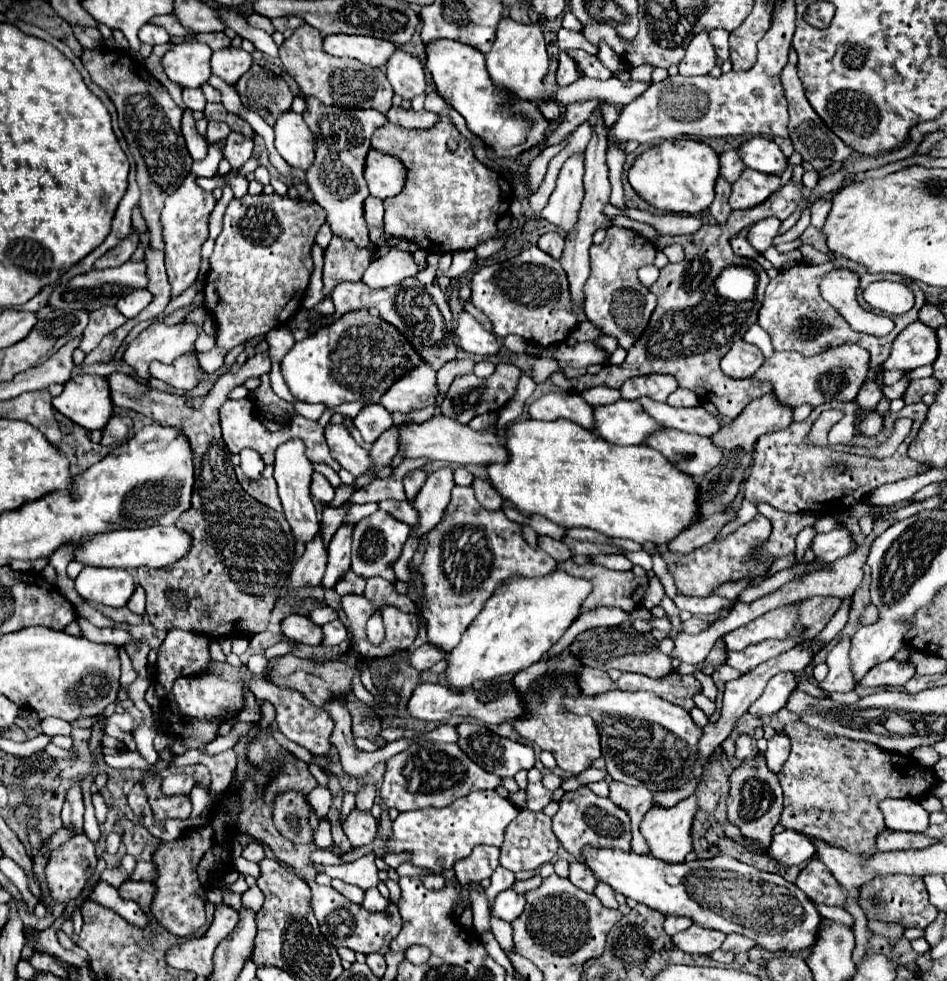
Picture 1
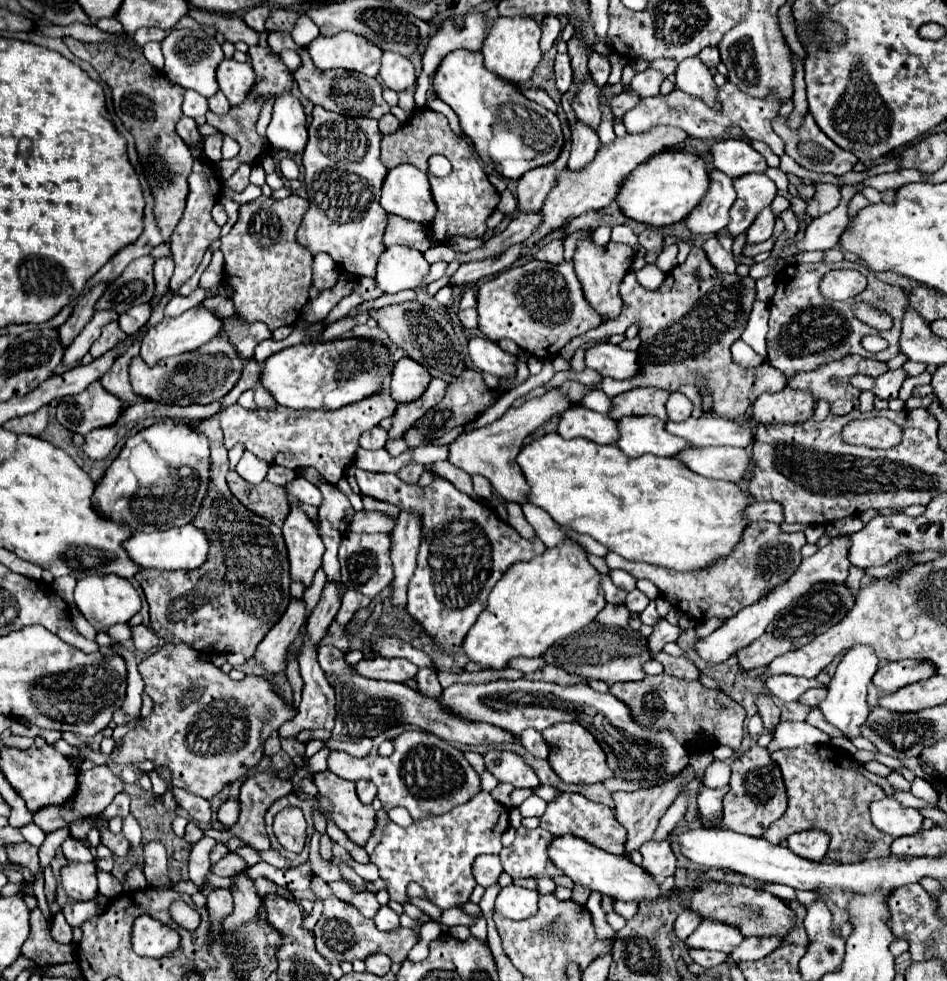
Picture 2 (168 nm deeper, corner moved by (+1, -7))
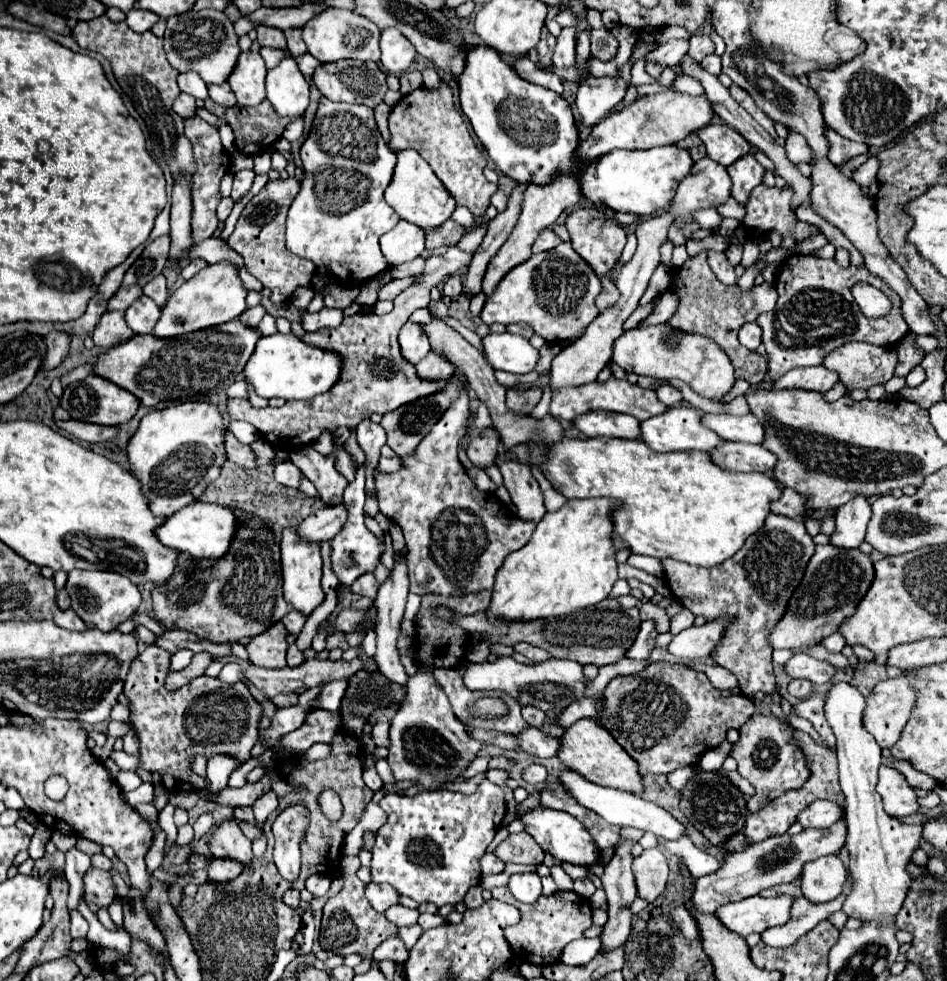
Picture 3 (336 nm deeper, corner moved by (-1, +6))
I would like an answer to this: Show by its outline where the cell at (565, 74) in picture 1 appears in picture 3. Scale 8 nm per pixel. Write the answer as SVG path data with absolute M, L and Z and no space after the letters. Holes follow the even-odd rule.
M574 27L562 29L562 33L556 37L556 49L552 55L554 67L570 67L574 65Z

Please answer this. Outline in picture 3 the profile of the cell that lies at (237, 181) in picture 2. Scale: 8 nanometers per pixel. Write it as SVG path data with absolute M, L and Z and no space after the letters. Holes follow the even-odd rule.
M238 171L234 173L234 185L232 185L232 193L230 193L230 199L234 203L238 203L252 187L252 181L254 181L254 171Z

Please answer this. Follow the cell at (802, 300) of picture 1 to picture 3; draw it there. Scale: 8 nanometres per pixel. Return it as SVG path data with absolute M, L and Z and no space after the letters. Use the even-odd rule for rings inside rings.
M792 255L782 263L782 271L774 287L780 295L776 309L758 317L758 325L764 331L762 345L766 347L768 355L768 375L774 381L794 367L822 365L822 359L830 351L846 345L848 341L864 341L880 347L890 347L908 333L908 325L900 311L900 297L890 291L890 287L880 277L874 277L866 267L858 269L850 265L848 269L842 269L834 259ZM862 281L878 287L892 301L888 315L876 319L864 317L850 293L852 285Z

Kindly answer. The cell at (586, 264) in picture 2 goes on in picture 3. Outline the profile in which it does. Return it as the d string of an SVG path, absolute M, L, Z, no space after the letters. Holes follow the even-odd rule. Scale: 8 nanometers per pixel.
M584 207L584 209L574 209L568 217L566 217L566 229L570 233L570 243L574 247L574 251L600 275L604 277L616 263L616 259L620 257L624 243L626 243L626 231L624 227L608 217L606 213L598 211L596 207Z

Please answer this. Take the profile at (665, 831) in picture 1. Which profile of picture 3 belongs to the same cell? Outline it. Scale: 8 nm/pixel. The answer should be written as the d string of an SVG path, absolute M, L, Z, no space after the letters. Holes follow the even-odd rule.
M648 849L638 859L634 859L634 879L636 879L636 897L654 903L668 879L668 863L662 849Z

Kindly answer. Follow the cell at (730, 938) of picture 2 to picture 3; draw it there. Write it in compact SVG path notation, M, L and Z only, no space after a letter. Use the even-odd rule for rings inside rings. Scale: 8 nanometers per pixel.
M756 895L738 903L722 905L716 913L730 931L748 937L750 933L764 933L768 927L784 925L790 919L792 901L794 897L790 895L776 895L770 899Z

